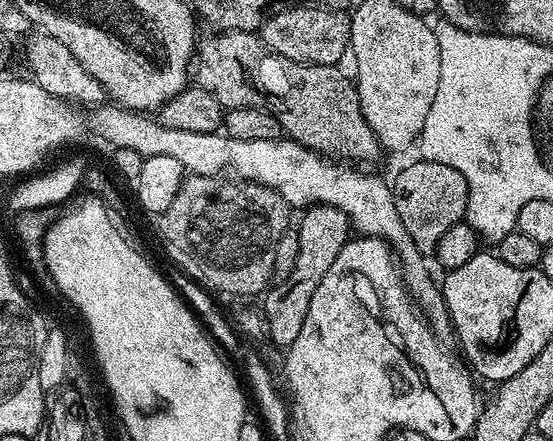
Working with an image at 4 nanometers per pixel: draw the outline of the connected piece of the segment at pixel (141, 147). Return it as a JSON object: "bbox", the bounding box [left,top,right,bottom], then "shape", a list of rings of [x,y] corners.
{"bbox":[93,103,452,334],"shape":[[[103,103],[93,110],[94,129],[110,144],[114,149],[127,149],[136,151],[143,158],[152,155],[168,155],[172,159],[180,159],[183,170],[187,174],[200,177],[216,177],[225,174],[233,175],[235,178],[244,181],[255,181],[258,185],[263,185],[269,189],[275,189],[279,195],[286,200],[287,205],[295,210],[302,211],[311,205],[331,205],[348,218],[351,226],[359,234],[368,237],[379,237],[390,246],[396,254],[397,264],[404,274],[406,282],[406,292],[410,294],[415,306],[424,314],[429,326],[435,334],[449,334],[452,326],[448,307],[442,298],[442,290],[439,282],[434,282],[434,277],[430,274],[430,269],[426,266],[427,258],[412,243],[412,235],[404,231],[404,223],[400,223],[400,215],[396,215],[396,203],[394,202],[394,191],[389,184],[386,185],[374,173],[361,173],[361,168],[350,163],[339,163],[329,157],[323,157],[321,153],[313,153],[312,150],[304,148],[299,141],[289,139],[232,139],[227,137],[225,132],[215,131],[212,133],[201,133],[200,131],[180,131],[172,127],[164,127],[153,116],[142,111],[123,109],[114,103]]]}

